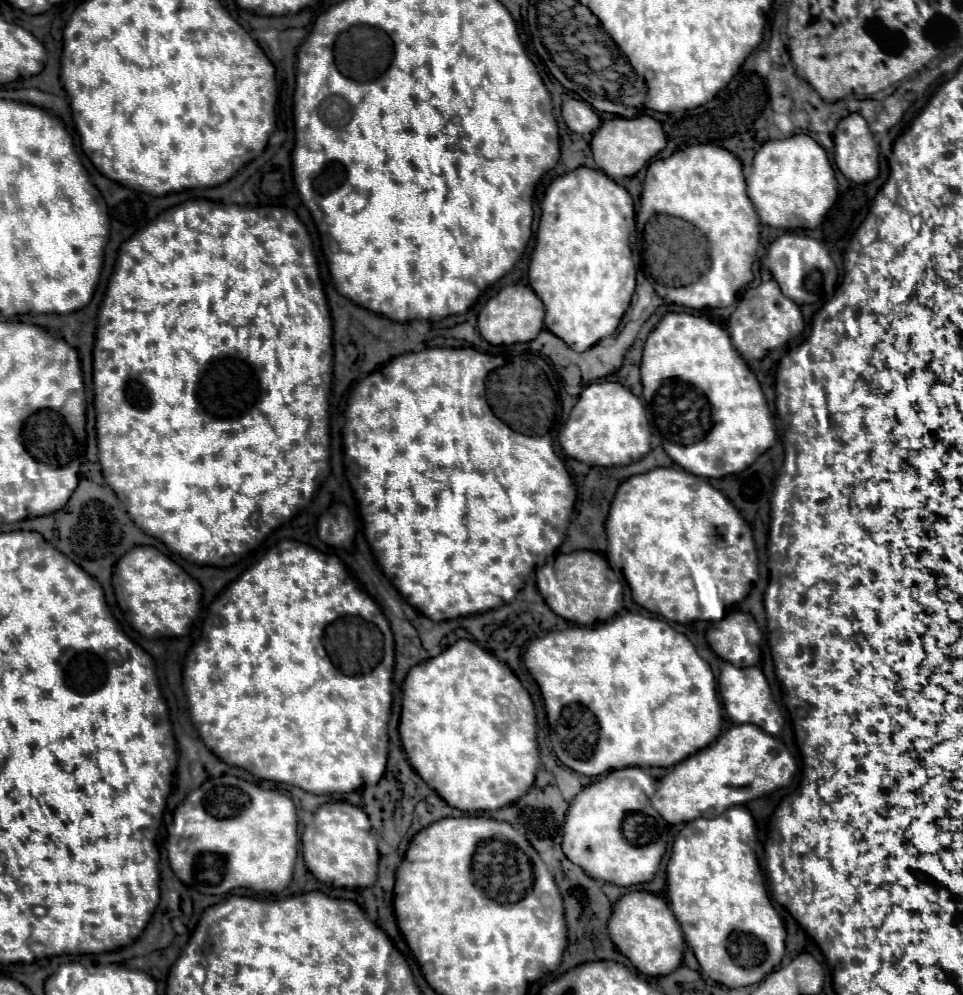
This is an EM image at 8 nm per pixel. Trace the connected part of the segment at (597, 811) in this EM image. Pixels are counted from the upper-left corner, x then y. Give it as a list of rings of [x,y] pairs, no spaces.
[[[634,766],[610,771],[602,779],[584,787],[574,797],[574,801],[570,801],[566,823],[564,823],[564,839],[562,839],[564,855],[574,865],[588,871],[590,877],[620,887],[652,881],[660,867],[662,855],[666,853],[666,843],[668,843],[668,823],[656,813],[650,801],[658,789],[660,779],[652,777],[647,770],[640,768]]]

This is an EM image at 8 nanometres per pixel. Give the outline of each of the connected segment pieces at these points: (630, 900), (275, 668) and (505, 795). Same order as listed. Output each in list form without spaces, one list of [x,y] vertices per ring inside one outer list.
[[[632,891],[624,895],[616,905],[608,923],[608,933],[622,955],[630,959],[630,963],[644,975],[660,977],[668,975],[682,963],[684,953],[684,935],[680,923],[670,911],[668,903],[646,891]]]
[[[282,540],[274,545],[254,567],[228,585],[210,605],[210,613],[202,625],[202,639],[188,657],[184,667],[184,689],[188,701],[191,721],[198,729],[204,745],[224,763],[242,767],[252,775],[268,781],[288,783],[308,793],[350,793],[366,785],[376,785],[384,775],[388,757],[388,719],[392,705],[392,669],[394,669],[394,641],[386,643],[388,623],[380,607],[352,581],[346,567],[336,555],[326,555],[310,545],[293,540]]]
[[[460,639],[438,657],[412,667],[402,687],[400,739],[416,773],[460,811],[494,811],[516,803],[534,783],[540,757],[534,703],[510,667],[472,641]]]

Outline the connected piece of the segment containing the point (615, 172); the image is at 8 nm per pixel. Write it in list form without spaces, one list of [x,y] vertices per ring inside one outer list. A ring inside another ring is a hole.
[[[648,115],[632,119],[614,117],[600,125],[600,129],[592,137],[590,147],[598,169],[604,171],[610,179],[618,181],[622,177],[636,175],[652,157],[656,157],[666,147],[666,135],[662,131],[662,125]]]

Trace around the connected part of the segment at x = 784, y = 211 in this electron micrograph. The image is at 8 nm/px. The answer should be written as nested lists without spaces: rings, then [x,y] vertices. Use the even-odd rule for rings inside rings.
[[[806,133],[792,135],[780,141],[766,141],[758,153],[754,155],[752,173],[746,178],[747,194],[756,207],[756,213],[764,225],[782,227],[782,229],[816,229],[830,207],[836,203],[838,197],[838,183],[834,177],[834,169],[828,161],[826,151]]]

